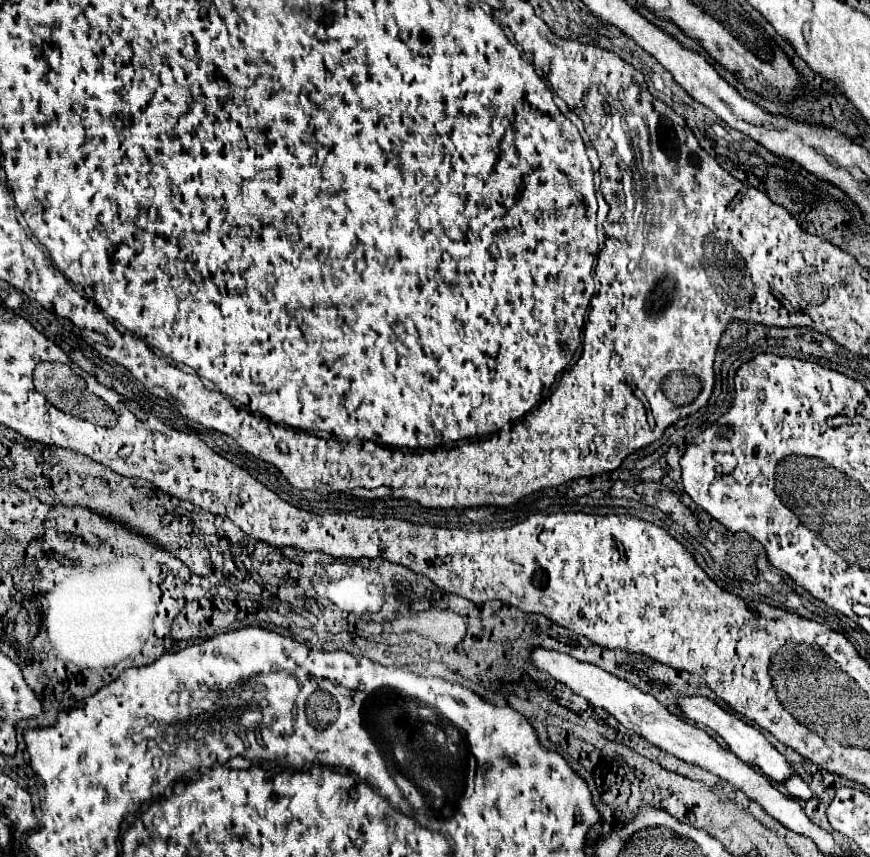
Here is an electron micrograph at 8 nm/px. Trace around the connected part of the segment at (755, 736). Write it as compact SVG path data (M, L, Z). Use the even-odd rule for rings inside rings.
M695 696L695 698L679 698L679 706L681 706L681 712L687 720L693 720L697 724L705 724L709 726L711 730L715 730L725 742L727 746L731 748L731 752L737 754L737 758L741 758L743 762L751 764L751 766L757 766L765 776L769 776L771 780L775 780L777 784L783 784L789 776L795 774L795 770L791 768L791 764L785 760L783 754L779 754L771 742L751 724L743 722L741 718L729 714L727 710L723 710L717 702L709 700L709 698L703 698L703 696Z

